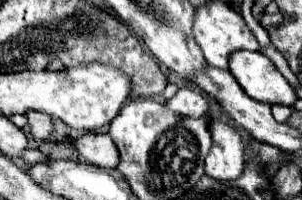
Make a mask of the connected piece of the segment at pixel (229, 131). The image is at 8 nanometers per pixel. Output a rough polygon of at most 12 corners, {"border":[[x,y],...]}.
{"border":[[226,120],[210,124],[206,174],[234,180],[242,174],[246,140]]}

